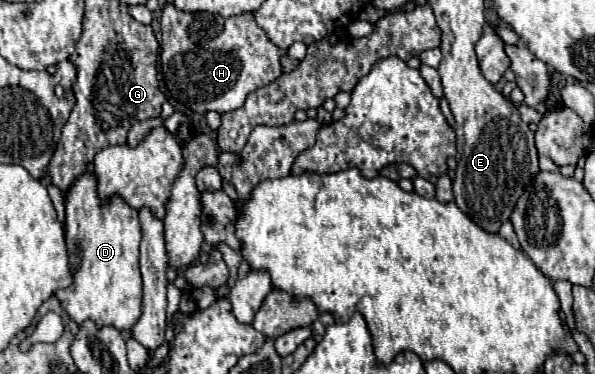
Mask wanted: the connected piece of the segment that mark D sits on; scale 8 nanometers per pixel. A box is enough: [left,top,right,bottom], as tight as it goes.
[56,172,142,332]

